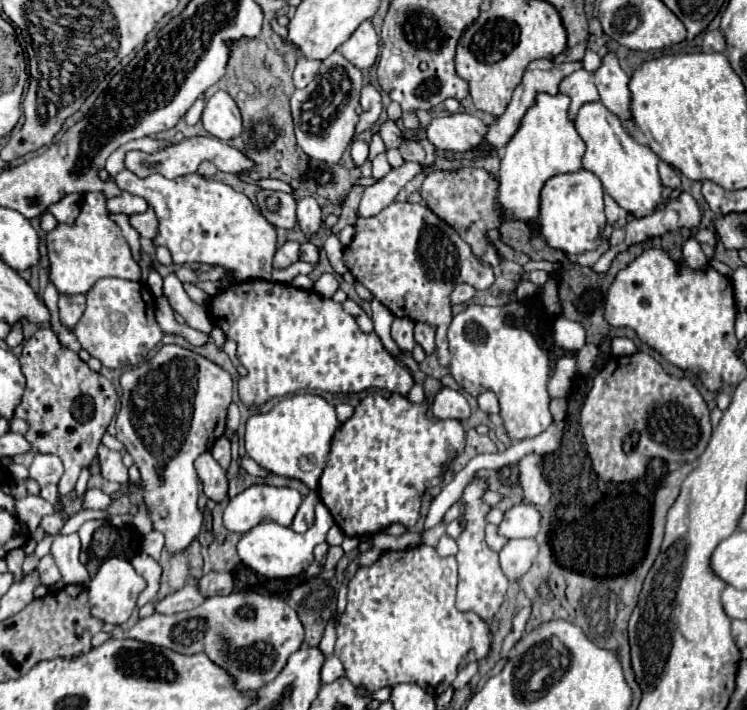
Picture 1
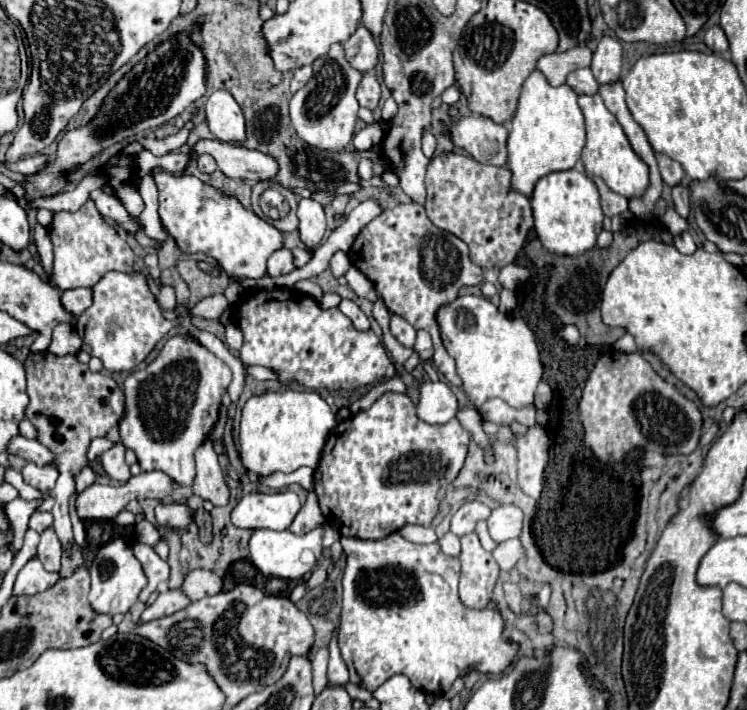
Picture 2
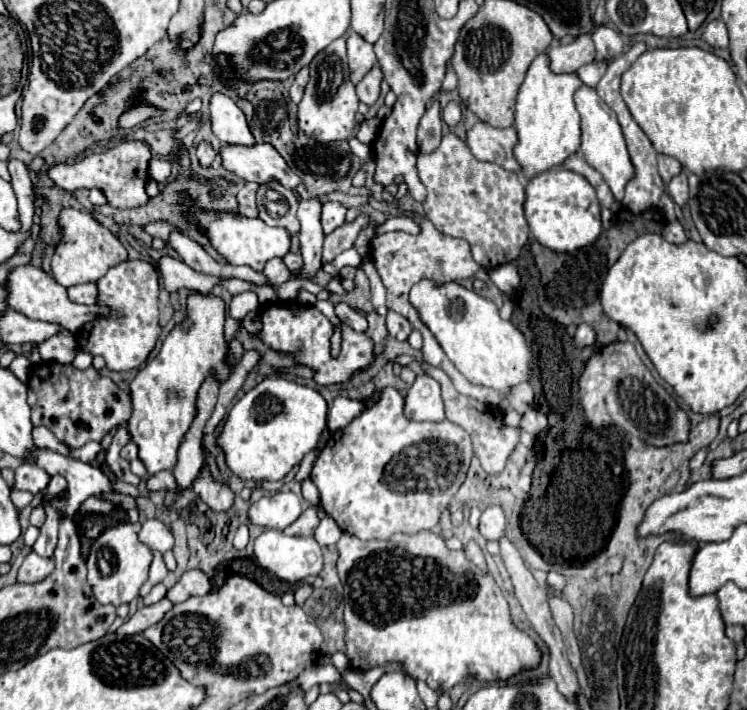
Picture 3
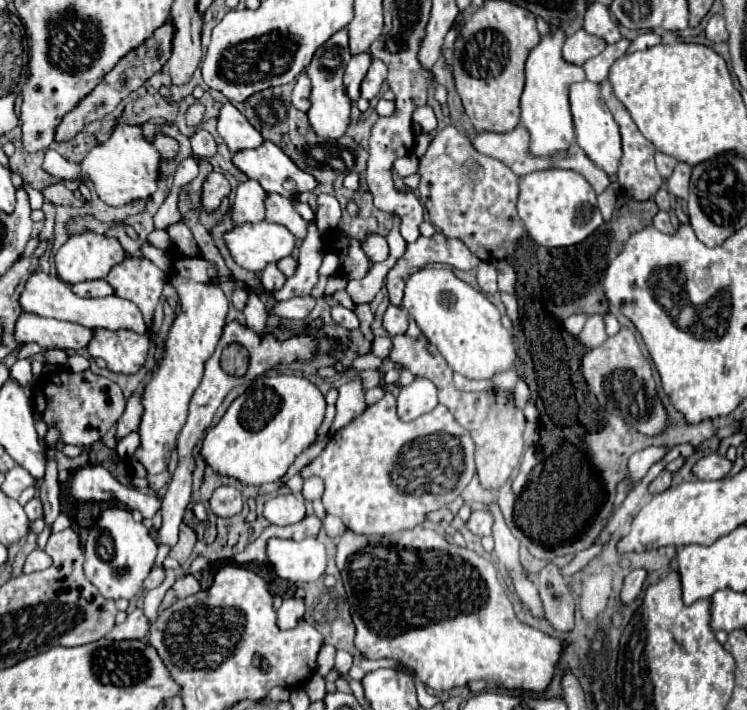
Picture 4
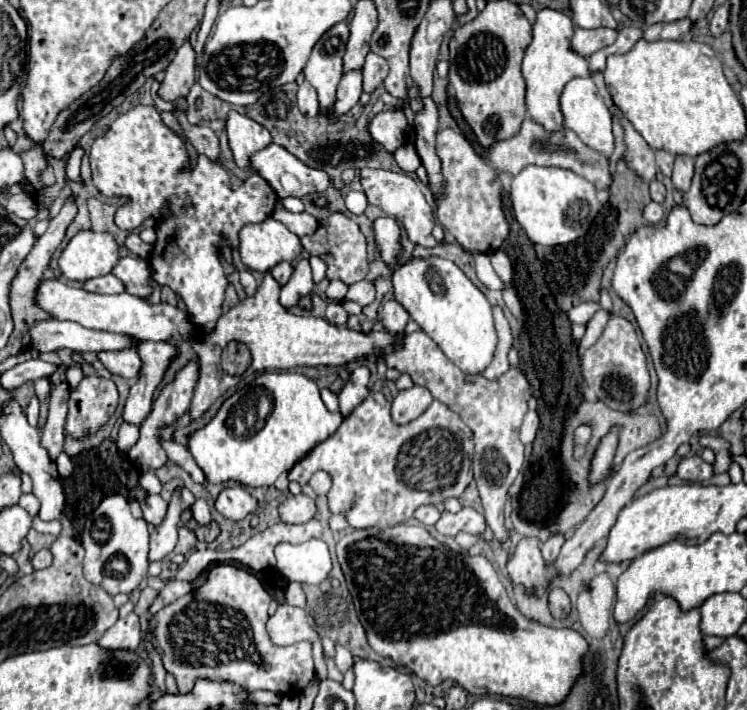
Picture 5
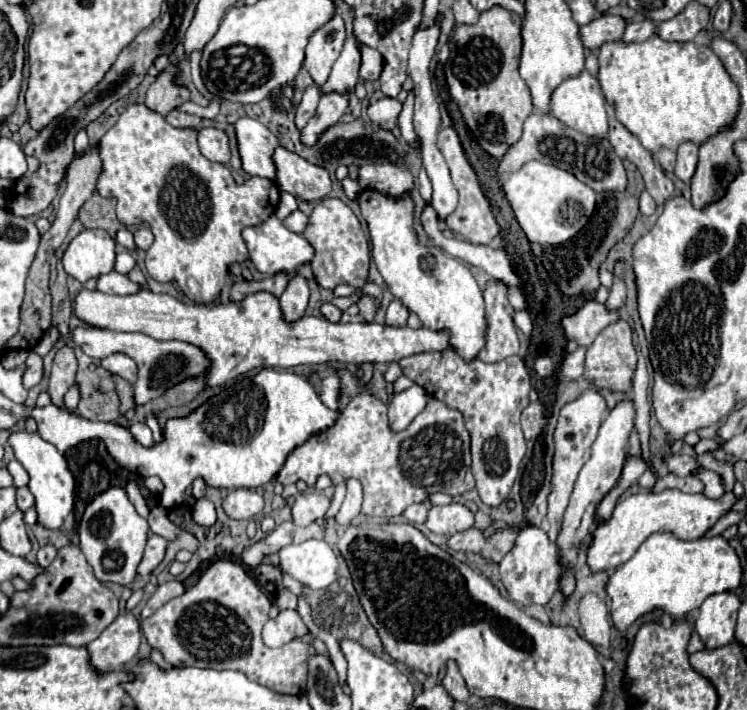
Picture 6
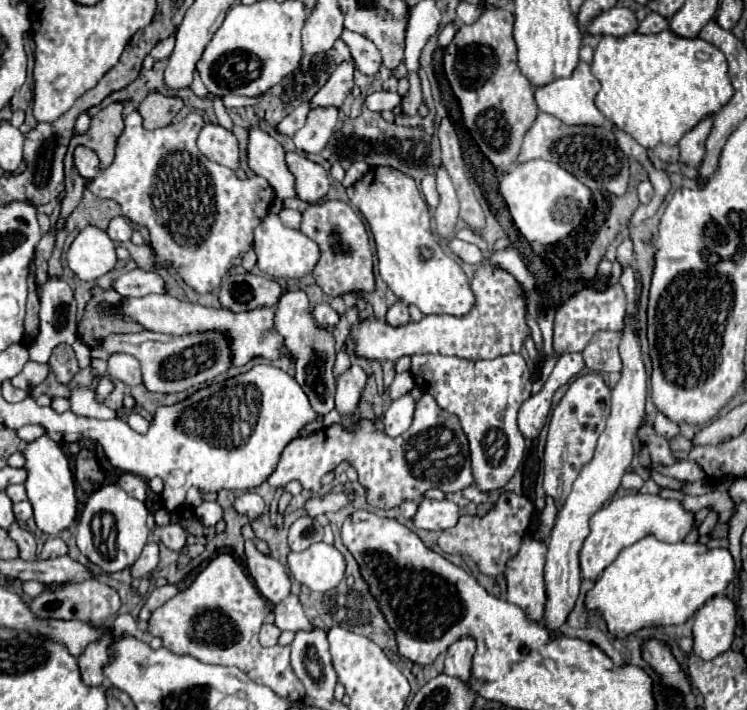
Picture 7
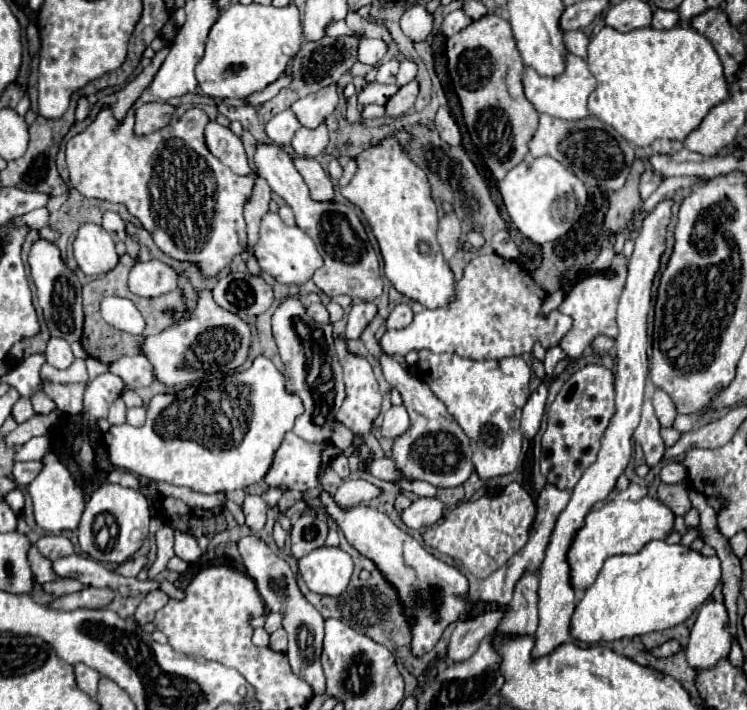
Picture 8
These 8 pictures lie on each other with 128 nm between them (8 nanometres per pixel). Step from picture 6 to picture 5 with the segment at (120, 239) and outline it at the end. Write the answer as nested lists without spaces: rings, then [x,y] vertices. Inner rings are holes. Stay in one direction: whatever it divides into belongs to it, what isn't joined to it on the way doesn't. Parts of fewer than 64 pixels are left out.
[[[132,232],[132,234],[128,234],[128,238],[126,238],[124,246],[126,246],[130,252],[134,252],[136,256],[144,258],[144,260],[148,260],[150,250],[152,250],[152,246],[150,246],[150,244],[144,244],[144,242],[140,240],[140,236],[138,236],[138,234],[134,234],[134,232]]]

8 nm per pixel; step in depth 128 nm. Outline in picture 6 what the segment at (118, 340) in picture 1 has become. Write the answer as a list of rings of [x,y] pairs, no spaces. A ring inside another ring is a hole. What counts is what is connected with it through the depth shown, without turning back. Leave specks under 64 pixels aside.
[[[120,252],[116,256],[116,272],[120,272],[120,274],[128,274],[134,268],[134,264],[136,264],[136,260],[132,258],[130,252]],[[112,354],[112,356],[104,358],[102,360],[102,368],[108,370],[110,374],[116,374],[116,376],[128,380],[130,384],[136,382],[136,372],[138,372],[136,362],[126,354]]]

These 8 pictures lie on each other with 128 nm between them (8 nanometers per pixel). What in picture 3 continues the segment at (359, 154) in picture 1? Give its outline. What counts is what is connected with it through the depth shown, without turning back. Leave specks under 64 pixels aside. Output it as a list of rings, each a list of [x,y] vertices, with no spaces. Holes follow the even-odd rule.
[[[370,118],[370,120],[364,120],[360,124],[360,130],[356,134],[356,138],[362,142],[362,144],[372,144],[376,134],[378,134],[378,128],[380,128],[380,120],[378,118]]]

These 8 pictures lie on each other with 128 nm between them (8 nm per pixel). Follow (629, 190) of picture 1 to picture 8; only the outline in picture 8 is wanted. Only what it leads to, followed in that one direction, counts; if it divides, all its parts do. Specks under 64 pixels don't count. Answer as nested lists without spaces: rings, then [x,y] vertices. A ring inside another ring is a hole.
[[[566,54],[566,68],[562,74],[546,78],[546,76],[540,76],[534,68],[526,66],[524,74],[522,74],[522,84],[524,84],[526,98],[532,102],[532,106],[538,112],[546,112],[546,114],[562,118],[562,120],[580,120],[580,118],[588,116],[586,100],[588,100],[590,92],[596,88],[596,78],[590,74],[590,70],[582,58],[578,58],[574,54]]]

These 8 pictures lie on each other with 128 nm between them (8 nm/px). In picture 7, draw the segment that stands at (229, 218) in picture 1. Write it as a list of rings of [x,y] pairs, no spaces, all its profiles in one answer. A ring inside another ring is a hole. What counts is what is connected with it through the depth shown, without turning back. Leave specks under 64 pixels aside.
[[[268,214],[264,222],[254,230],[254,250],[258,256],[258,268],[274,278],[302,278],[314,270],[320,260],[318,244],[304,236],[300,230],[286,228],[276,214]]]

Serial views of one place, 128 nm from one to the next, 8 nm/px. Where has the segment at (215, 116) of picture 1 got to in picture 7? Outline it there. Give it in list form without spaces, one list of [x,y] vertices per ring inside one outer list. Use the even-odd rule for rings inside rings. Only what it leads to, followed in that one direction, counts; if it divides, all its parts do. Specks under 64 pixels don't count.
[[[250,128],[248,134],[250,170],[270,182],[276,198],[296,198],[296,178],[286,166],[284,148],[258,128]]]

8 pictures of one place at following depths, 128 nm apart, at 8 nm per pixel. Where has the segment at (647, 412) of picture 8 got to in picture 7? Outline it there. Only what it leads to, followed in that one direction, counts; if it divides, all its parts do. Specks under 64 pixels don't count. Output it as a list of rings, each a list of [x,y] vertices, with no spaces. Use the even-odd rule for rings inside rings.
[[[646,422],[646,424],[640,424],[640,428],[638,428],[638,438],[640,438],[640,442],[648,448],[652,462],[658,462],[658,464],[674,464],[674,462],[676,462],[676,458],[674,458],[672,452],[670,452],[668,440],[662,438],[662,436],[658,436],[658,434],[654,432],[652,424],[648,424],[648,422]]]

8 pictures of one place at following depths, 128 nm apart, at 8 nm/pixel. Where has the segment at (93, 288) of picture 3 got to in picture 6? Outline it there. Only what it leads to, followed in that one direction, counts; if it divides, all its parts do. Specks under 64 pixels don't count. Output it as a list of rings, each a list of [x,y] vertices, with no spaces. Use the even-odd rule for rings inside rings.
[[[112,270],[98,278],[98,290],[106,292],[106,294],[136,294],[142,288],[140,288],[140,284],[132,282],[128,276]]]

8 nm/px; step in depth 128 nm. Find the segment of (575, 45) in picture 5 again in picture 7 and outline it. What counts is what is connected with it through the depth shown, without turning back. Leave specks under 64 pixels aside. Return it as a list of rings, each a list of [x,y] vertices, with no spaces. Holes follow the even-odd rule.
[[[614,6],[608,12],[602,12],[588,24],[590,34],[610,34],[610,36],[626,36],[636,32],[638,18],[634,10],[626,6]]]

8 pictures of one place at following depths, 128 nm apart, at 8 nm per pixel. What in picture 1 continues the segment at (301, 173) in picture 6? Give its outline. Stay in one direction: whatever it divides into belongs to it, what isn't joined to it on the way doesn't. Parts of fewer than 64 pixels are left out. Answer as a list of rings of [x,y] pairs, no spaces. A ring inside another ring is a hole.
[[[196,136],[196,138],[184,138],[182,142],[178,144],[172,144],[168,146],[166,150],[162,152],[156,152],[156,154],[146,154],[146,152],[128,152],[126,154],[126,168],[132,170],[136,176],[144,178],[144,176],[150,176],[150,174],[164,174],[166,178],[176,178],[176,176],[184,176],[184,174],[192,174],[196,172],[196,168],[200,166],[200,162],[204,160],[210,160],[214,162],[214,166],[220,170],[220,172],[230,172],[230,174],[240,174],[240,172],[252,172],[254,170],[254,160],[250,160],[246,154],[242,154],[240,150],[228,146],[226,142],[214,138],[214,136]]]

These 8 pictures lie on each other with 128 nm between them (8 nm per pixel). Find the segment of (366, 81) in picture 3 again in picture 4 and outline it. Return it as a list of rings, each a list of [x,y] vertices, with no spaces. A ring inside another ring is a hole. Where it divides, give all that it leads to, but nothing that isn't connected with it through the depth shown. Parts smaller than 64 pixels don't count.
[[[372,58],[372,64],[368,68],[368,74],[366,74],[366,78],[362,82],[362,88],[360,88],[362,98],[372,100],[374,96],[378,96],[378,92],[382,88],[382,82],[386,80],[386,72],[388,72],[386,70],[386,64],[382,60],[378,60],[378,58]]]

